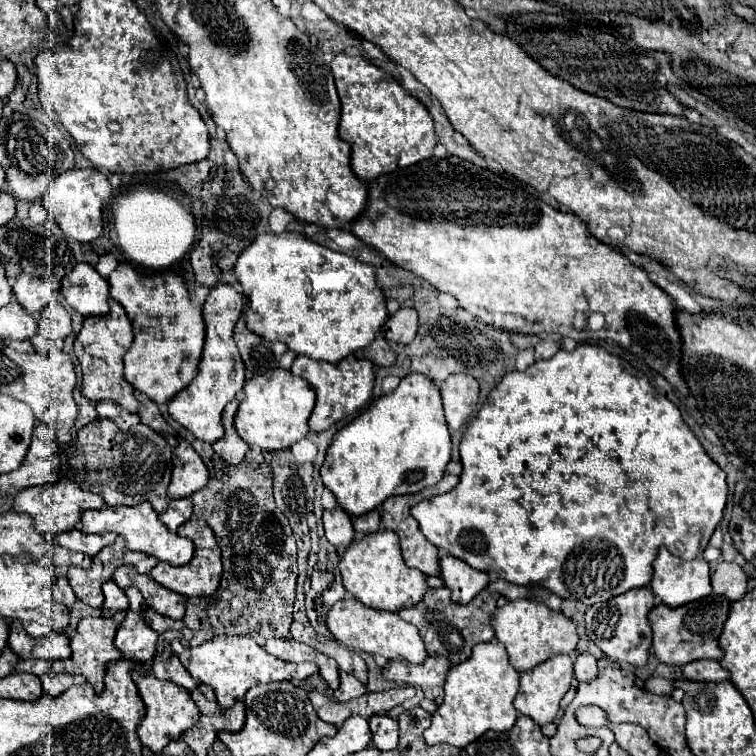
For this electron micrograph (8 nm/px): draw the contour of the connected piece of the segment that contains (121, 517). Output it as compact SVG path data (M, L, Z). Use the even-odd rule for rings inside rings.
M141 503L135 507L103 507L103 509L89 509L83 513L81 517L81 529L85 533L105 533L105 531L115 531L119 533L125 543L127 549L131 551L143 551L149 553L161 561L167 561L171 565L185 565L191 561L193 557L193 541L173 535L165 523L161 523L161 519L157 517L157 513L153 511L151 503Z

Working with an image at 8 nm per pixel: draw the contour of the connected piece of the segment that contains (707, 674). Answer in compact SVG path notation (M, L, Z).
M711 659L687 663L681 667L681 673L683 673L683 679L699 681L699 683L719 683L729 679L729 671L725 671L717 661L711 661Z

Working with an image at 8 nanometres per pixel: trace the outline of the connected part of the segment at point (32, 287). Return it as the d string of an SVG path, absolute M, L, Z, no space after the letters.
M19 275L13 285L13 293L15 299L29 313L39 313L39 309L57 299L59 287L61 287L59 279L39 279L33 275Z

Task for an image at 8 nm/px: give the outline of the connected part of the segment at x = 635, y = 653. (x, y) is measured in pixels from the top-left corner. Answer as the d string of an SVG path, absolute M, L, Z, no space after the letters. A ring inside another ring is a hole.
M639 587L633 591L627 591L625 595L619 595L611 601L591 605L585 613L585 625L587 625L587 637L613 661L629 663L633 667L643 667L649 659L651 649L651 625L647 621L647 615L651 607L655 605L655 595L651 587ZM615 607L619 613L617 627L615 627Z

